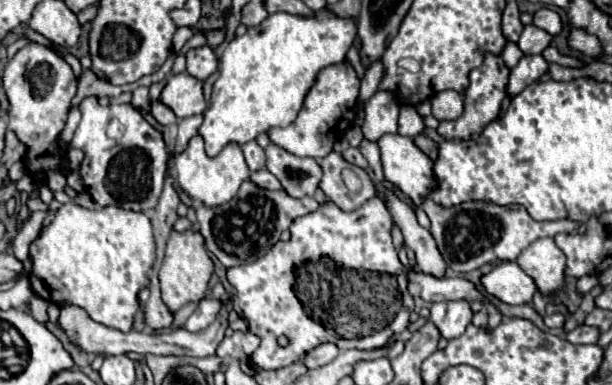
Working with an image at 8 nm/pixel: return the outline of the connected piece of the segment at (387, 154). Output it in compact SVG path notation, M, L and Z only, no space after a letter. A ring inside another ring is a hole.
M384 134L378 138L380 160L386 180L398 186L416 206L422 204L422 196L436 186L432 172L432 160L416 148L412 138L400 134Z

